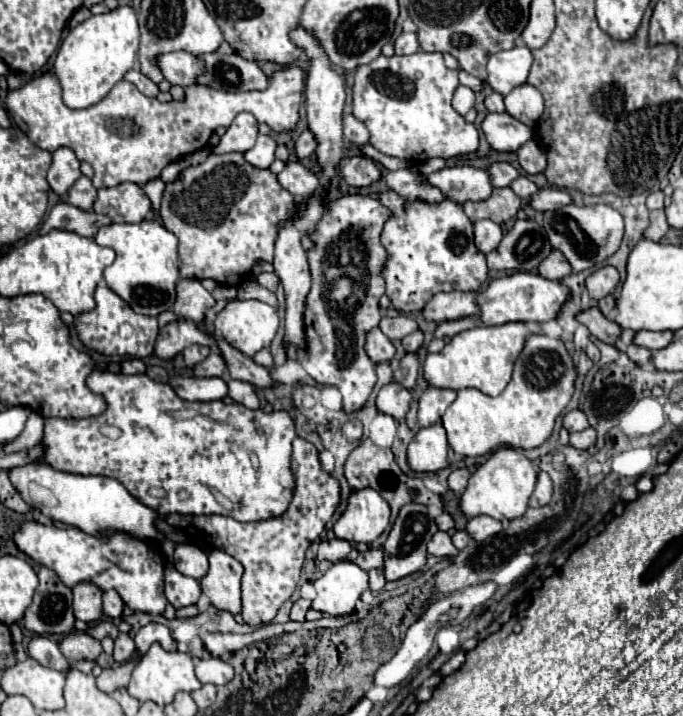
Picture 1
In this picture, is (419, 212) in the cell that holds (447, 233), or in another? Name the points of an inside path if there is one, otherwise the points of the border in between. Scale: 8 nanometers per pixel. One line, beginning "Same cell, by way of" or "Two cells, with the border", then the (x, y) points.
Same cell, by way of (425, 238)

